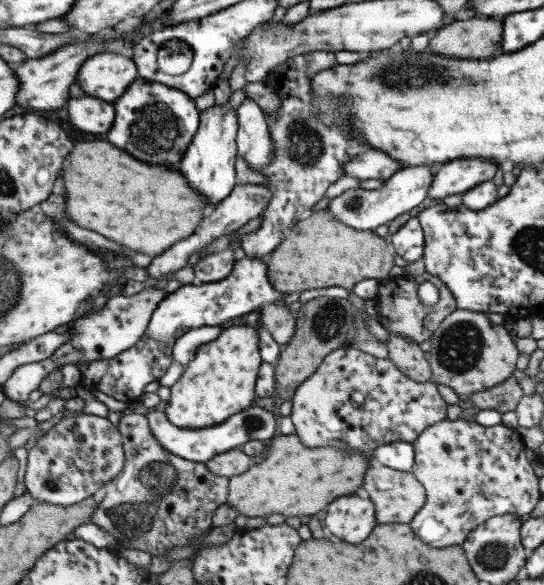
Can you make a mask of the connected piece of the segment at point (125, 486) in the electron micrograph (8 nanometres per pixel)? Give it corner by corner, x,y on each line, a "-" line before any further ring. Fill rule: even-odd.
145,410
128,411
123,413
119,419
117,427
122,435
123,449
125,452
123,468
121,473
118,476
115,476
115,478
112,479
107,486
105,486
106,495
102,498
102,501
93,512
91,522
94,522
94,524
97,524
100,528
103,528
103,530
110,532
110,534
117,539
118,545
120,544
126,547
144,550
154,556
167,556
167,550
169,548
174,548
174,546
188,546
191,544
191,540
193,540
195,536
199,536
199,534
202,534
202,532
206,532
209,528
211,528
215,510
220,505
224,505
226,502
229,479
225,476
216,476
215,474
212,474
203,463
192,463
192,461
180,458
179,456
168,452
168,450
166,450
163,446
160,446
160,443
154,438
150,426
148,426
148,419

